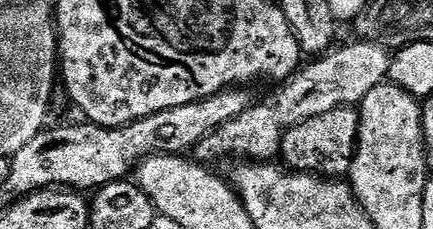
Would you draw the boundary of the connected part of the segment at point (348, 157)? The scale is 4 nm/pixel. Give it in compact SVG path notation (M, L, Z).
M341 107L332 109L332 113L320 113L320 117L312 117L312 121L304 121L295 127L285 128L280 159L295 173L313 173L338 181L349 176L350 166L354 160L354 148L357 145L357 110L353 107Z

